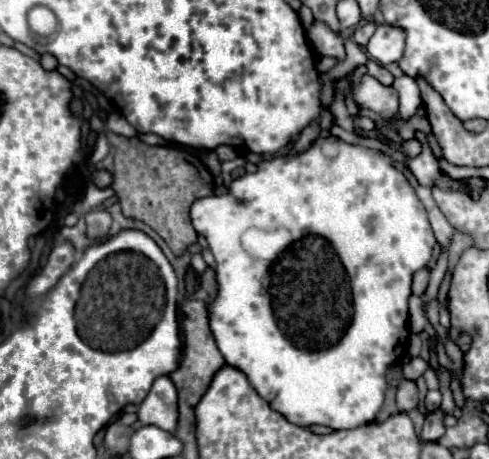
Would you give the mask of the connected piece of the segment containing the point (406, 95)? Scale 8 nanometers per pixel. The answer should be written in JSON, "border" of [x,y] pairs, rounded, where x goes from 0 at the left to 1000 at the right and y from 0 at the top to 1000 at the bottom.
{"border":[[[822,163],[822,168],[806,172],[802,190],[818,207],[818,237],[814,237],[818,259],[814,264],[798,264],[798,272],[814,277],[814,272],[830,268],[847,251],[847,242],[863,229],[863,211],[859,211],[859,194],[855,194],[851,176],[843,168],[834,168],[834,163]]]}

